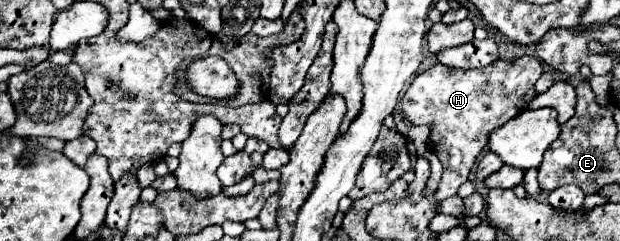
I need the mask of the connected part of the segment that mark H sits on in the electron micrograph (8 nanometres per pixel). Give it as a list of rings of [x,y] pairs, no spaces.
[[[524,55],[512,61],[496,59],[484,69],[454,69],[436,63],[416,75],[400,101],[400,109],[412,125],[430,127],[428,145],[444,165],[442,181],[436,189],[436,201],[456,195],[458,187],[468,181],[476,157],[486,145],[488,133],[522,113],[528,107],[526,95],[532,95],[532,99],[538,95],[534,83],[542,75],[542,69],[544,63],[540,59]]]

